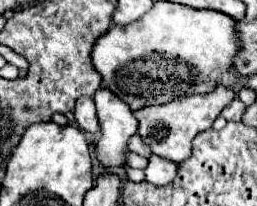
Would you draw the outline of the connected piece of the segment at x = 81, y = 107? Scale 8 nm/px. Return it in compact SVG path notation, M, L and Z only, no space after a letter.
M81 96L81 98L75 102L73 114L75 114L77 126L79 126L83 132L89 132L89 134L97 134L97 132L99 132L99 120L97 120L97 112L95 112L95 102L93 102L93 98Z

